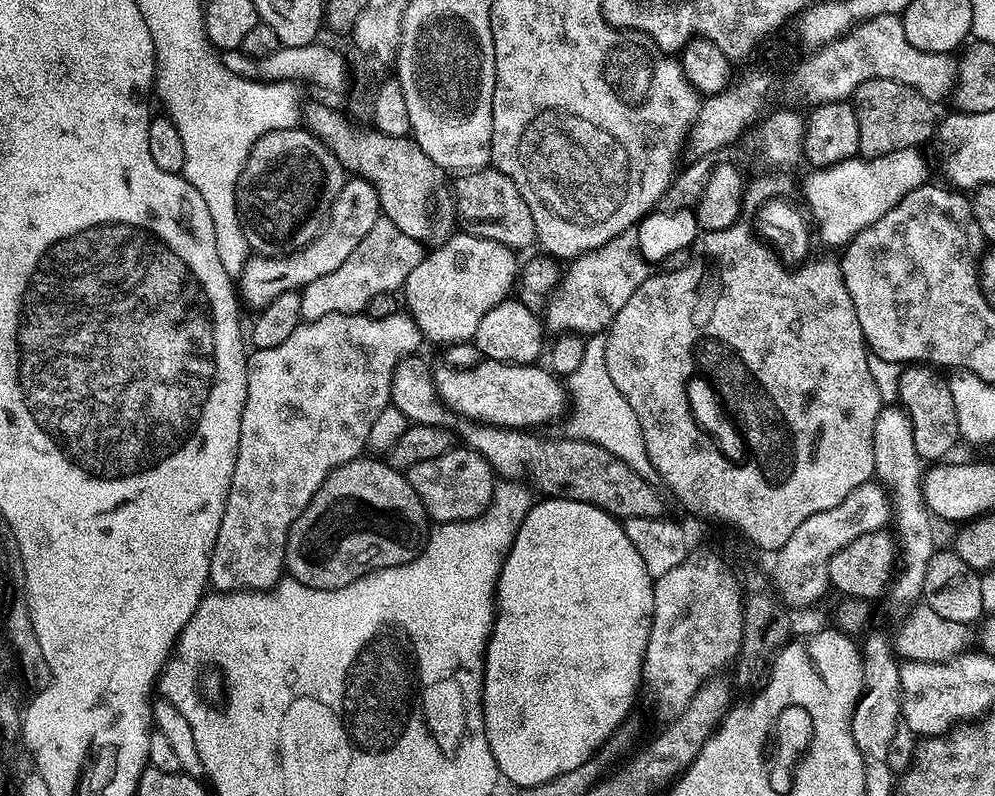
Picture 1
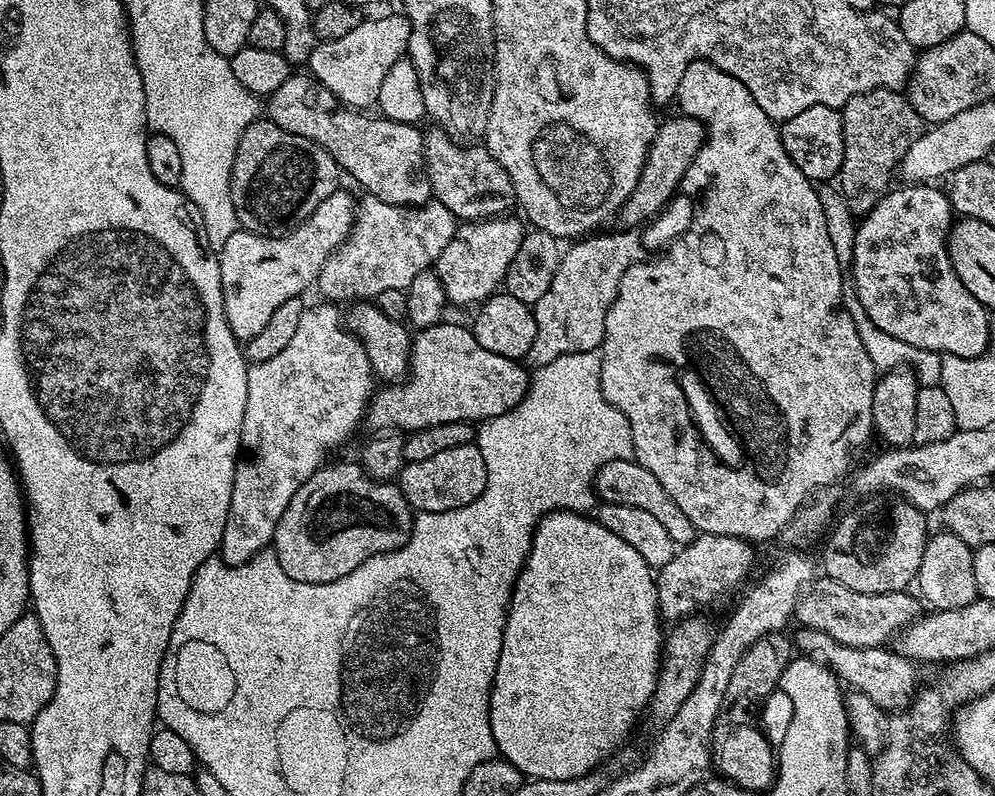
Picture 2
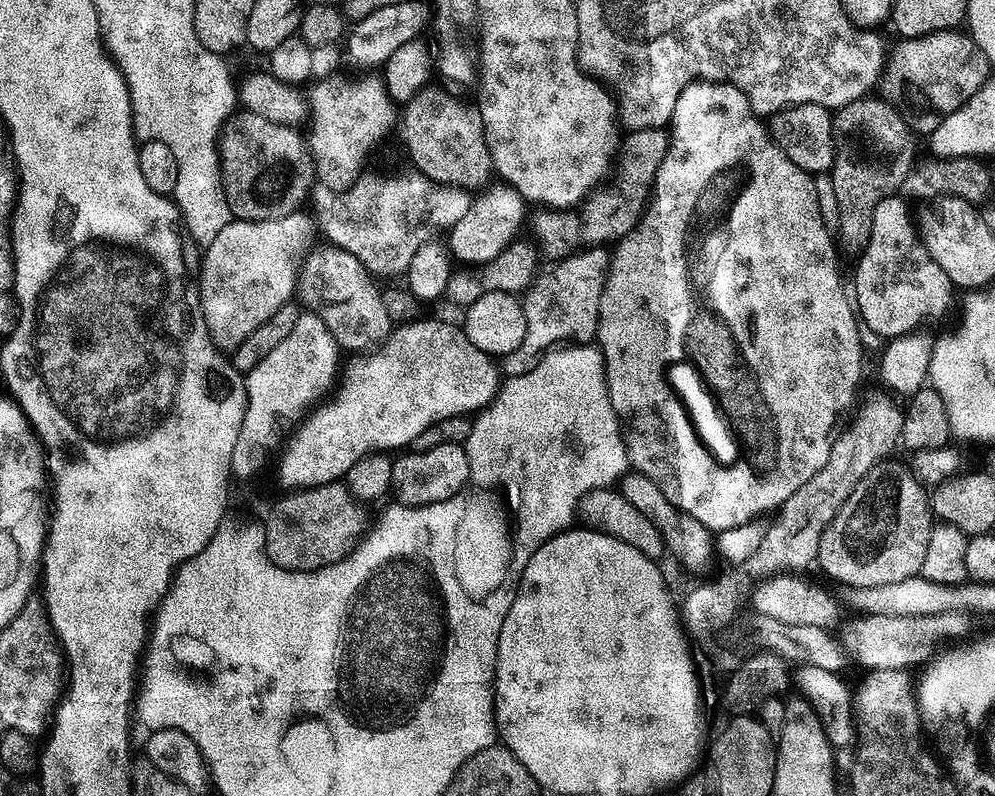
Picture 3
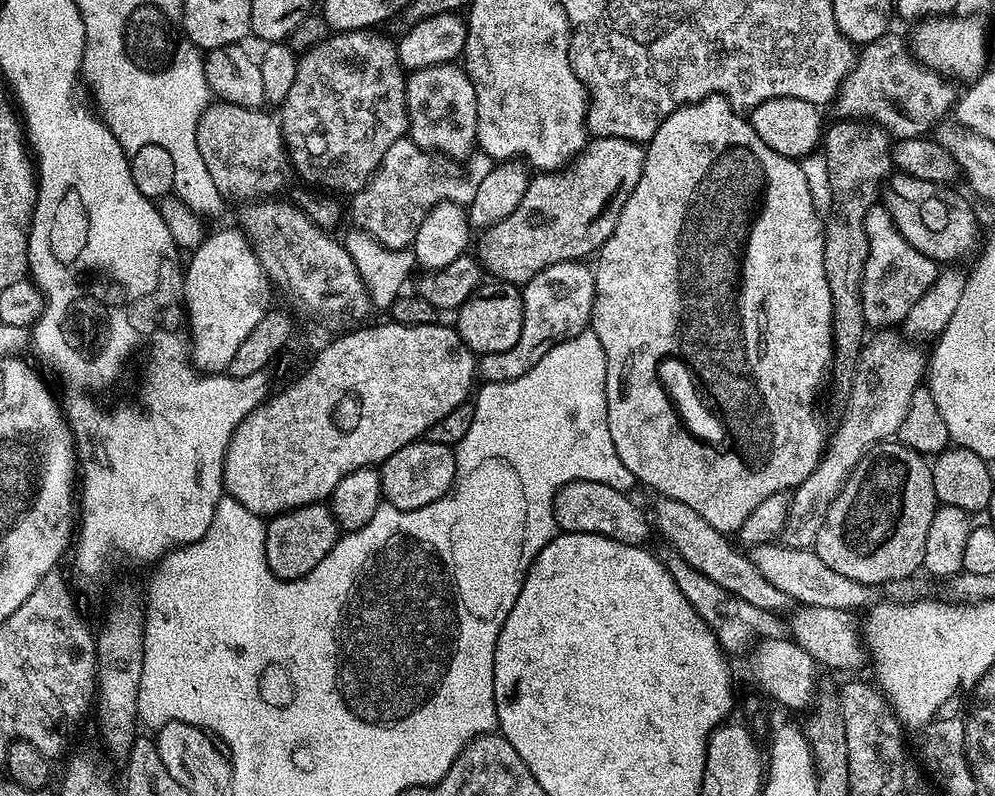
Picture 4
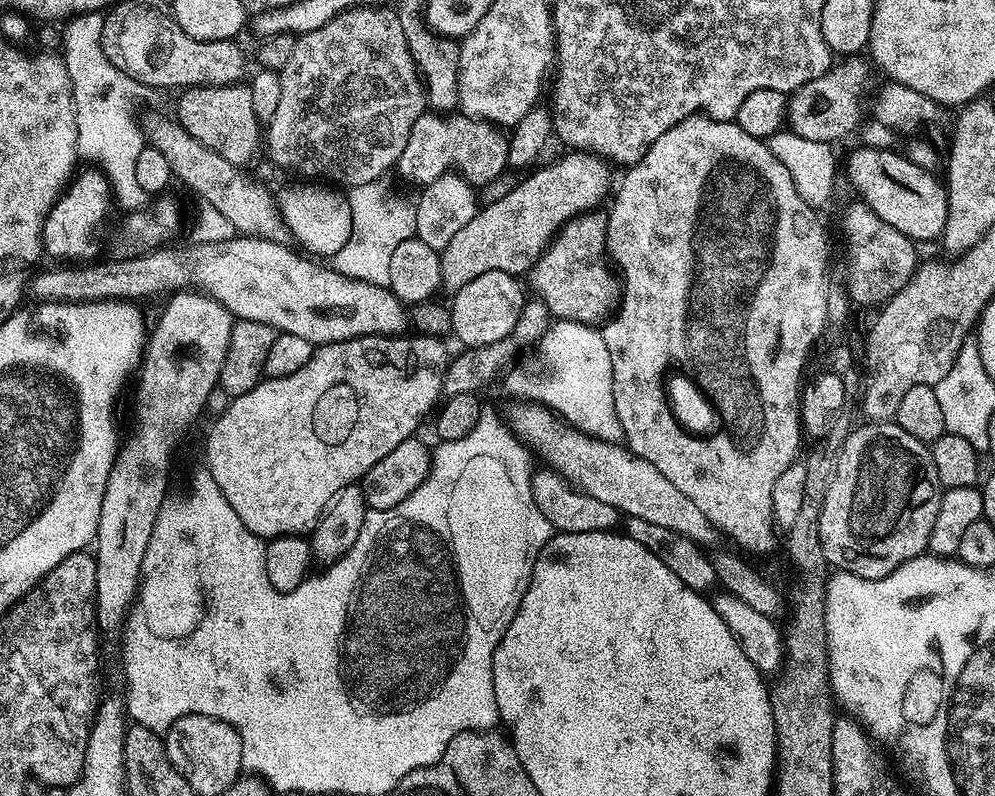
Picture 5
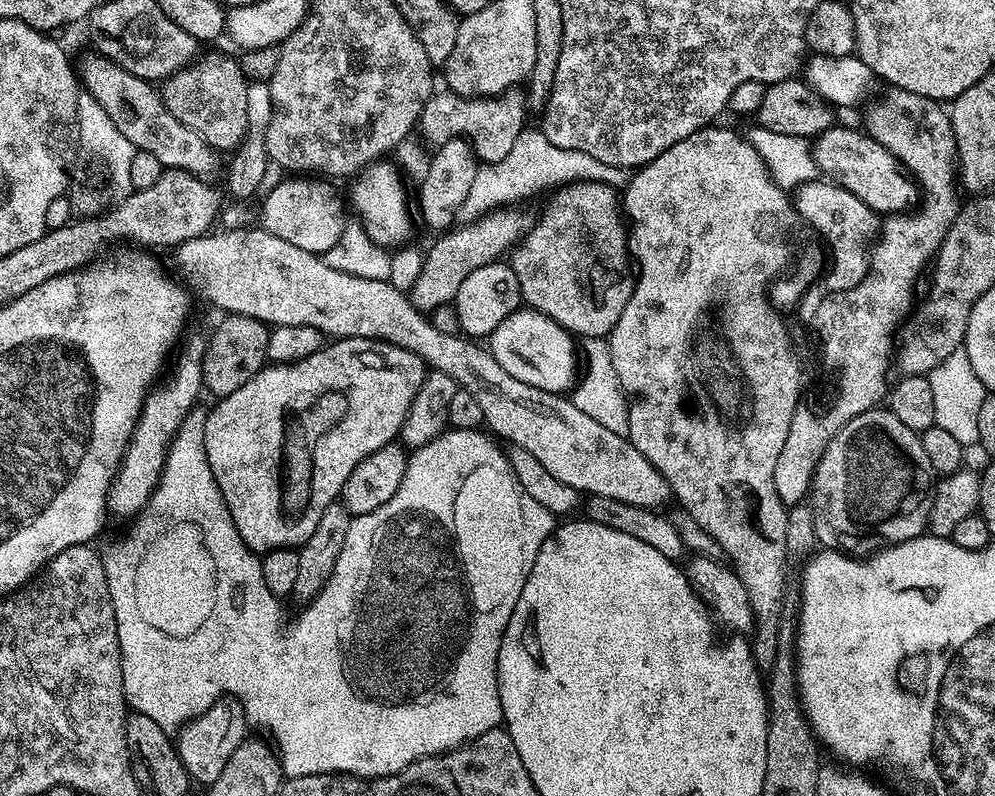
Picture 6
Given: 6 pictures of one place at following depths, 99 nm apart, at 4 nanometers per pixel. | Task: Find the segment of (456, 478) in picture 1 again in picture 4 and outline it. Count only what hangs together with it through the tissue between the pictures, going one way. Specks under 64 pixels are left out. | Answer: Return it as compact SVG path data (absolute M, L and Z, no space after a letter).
M421 438L402 446L402 450L394 450L394 454L379 465L378 471L380 494L387 507L418 510L422 506L430 506L430 502L451 490L456 482L456 454L449 445Z

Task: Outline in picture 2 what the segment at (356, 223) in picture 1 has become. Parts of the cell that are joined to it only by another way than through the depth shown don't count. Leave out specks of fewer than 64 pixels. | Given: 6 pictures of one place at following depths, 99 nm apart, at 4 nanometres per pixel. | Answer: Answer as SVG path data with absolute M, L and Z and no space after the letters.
M338 190L326 198L326 202L318 205L314 214L303 217L300 225L293 227L282 236L259 236L253 232L238 230L230 234L226 246L218 249L220 262L220 282L222 302L224 303L224 317L233 335L241 342L254 338L266 327L266 321L273 316L274 310L282 306L282 302L290 302L295 296L303 297L307 288L311 289L316 283L322 266L332 258L333 252L348 239L352 229L354 215L354 199L348 192Z

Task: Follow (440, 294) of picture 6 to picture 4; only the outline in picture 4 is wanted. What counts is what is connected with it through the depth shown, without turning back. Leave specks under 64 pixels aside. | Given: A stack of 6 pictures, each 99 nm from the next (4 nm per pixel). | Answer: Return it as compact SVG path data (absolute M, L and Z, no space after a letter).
M597 136L587 141L584 151L573 156L570 163L559 170L544 170L539 174L533 175L529 182L528 189L522 196L517 208L513 213L506 215L496 224L492 224L483 229L480 235L480 254L478 253L479 263L482 265L483 271L488 272L489 277L495 278L497 281L505 284L515 284L523 286L528 280L534 278L542 270L547 267L554 266L555 263L566 263L568 261L583 261L591 254L599 253L600 247L606 242L606 238L610 238L610 234L614 234L614 226L618 226L618 214L622 214L622 206L626 206L626 198L630 198L630 194L634 190L634 186L638 186L638 178L642 178L642 166L644 165L644 148L635 140L622 140L618 138L606 138L605 136Z

